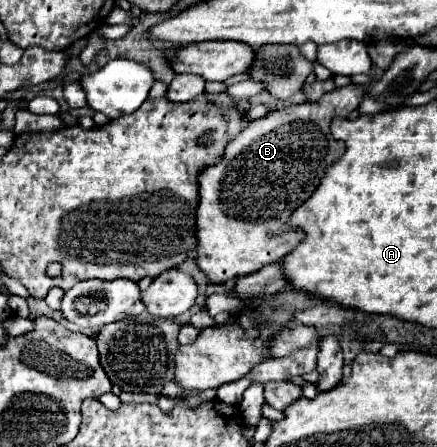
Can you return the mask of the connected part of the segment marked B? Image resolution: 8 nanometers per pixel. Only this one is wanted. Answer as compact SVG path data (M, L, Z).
M348 84L324 94L320 102L272 110L264 118L248 122L214 166L200 170L200 208L196 208L196 266L212 284L258 272L266 264L284 258L302 238L300 232L270 236L280 230L292 212L302 206L320 180L326 166L338 160L342 144L330 132L332 118L346 118L364 98L364 86Z

